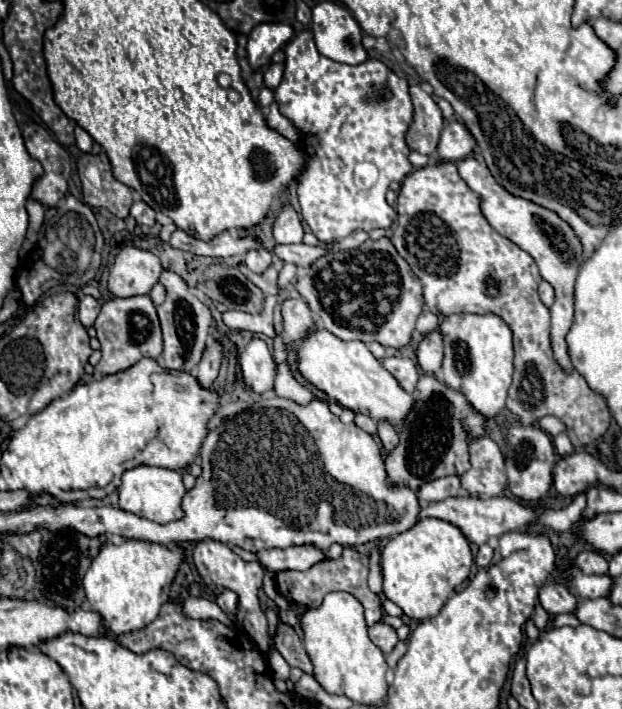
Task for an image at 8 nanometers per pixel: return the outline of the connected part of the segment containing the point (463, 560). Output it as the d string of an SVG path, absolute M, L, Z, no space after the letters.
M422 518L406 532L388 540L382 548L380 566L386 598L398 604L408 618L424 620L436 616L448 596L468 578L472 568L472 552L458 526L446 520Z

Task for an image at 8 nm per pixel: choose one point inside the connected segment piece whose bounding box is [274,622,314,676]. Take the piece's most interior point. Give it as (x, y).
(289, 645)

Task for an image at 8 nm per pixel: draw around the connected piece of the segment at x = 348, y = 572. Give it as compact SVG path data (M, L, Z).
M344 548L342 556L338 560L332 560L332 558L324 558L322 562L314 564L312 568L308 568L306 572L298 572L298 570L282 570L282 572L276 572L276 588L278 592L288 600L288 602L296 602L296 604L302 604L302 606L308 606L308 608L316 608L320 606L322 598L328 594L328 592L350 592L352 596L358 598L358 602L364 606L364 614L366 614L366 624L372 626L376 622L382 620L384 616L384 610L382 610L382 600L378 594L374 594L366 580L368 580L368 556L356 552L354 548Z

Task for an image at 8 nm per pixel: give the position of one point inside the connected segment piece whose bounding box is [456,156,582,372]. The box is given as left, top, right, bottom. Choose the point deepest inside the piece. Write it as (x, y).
(542, 233)

